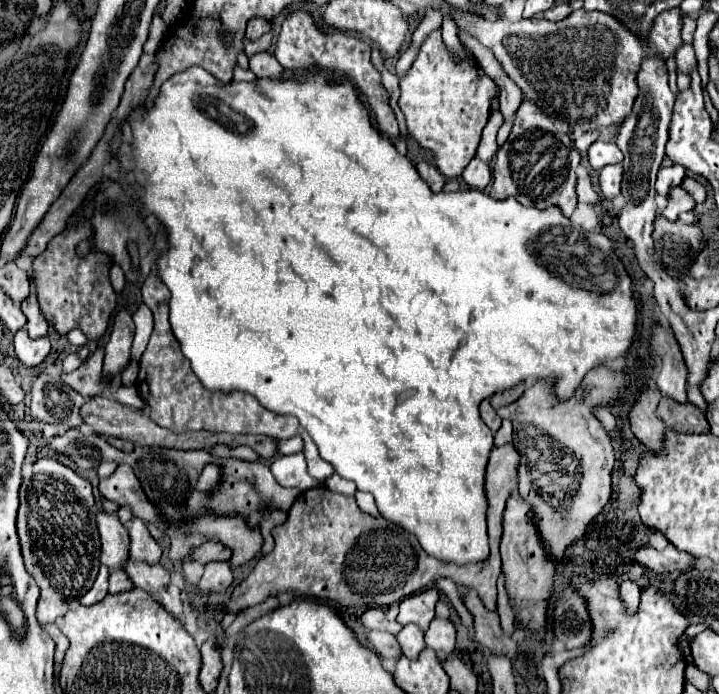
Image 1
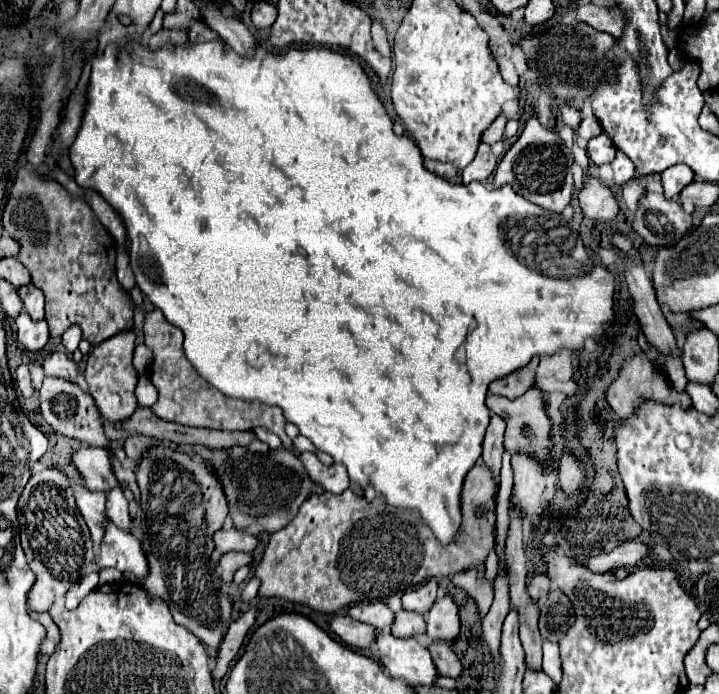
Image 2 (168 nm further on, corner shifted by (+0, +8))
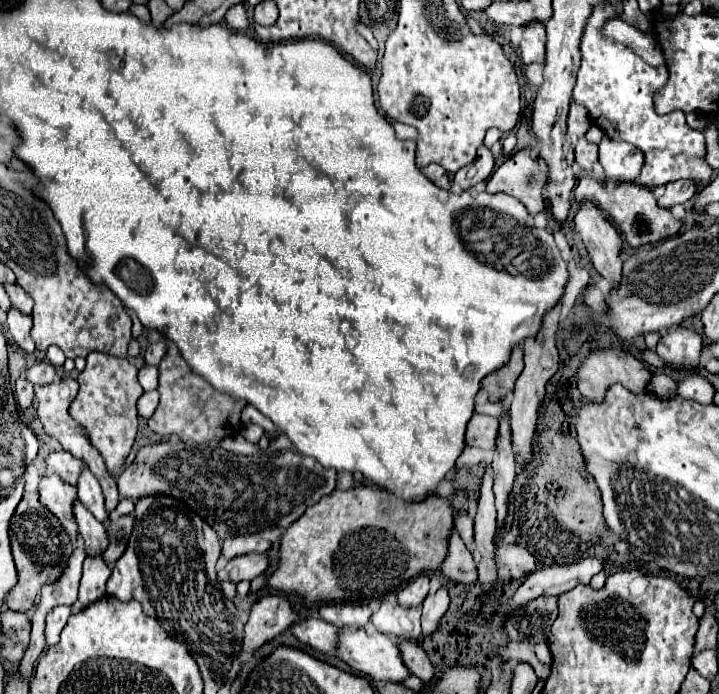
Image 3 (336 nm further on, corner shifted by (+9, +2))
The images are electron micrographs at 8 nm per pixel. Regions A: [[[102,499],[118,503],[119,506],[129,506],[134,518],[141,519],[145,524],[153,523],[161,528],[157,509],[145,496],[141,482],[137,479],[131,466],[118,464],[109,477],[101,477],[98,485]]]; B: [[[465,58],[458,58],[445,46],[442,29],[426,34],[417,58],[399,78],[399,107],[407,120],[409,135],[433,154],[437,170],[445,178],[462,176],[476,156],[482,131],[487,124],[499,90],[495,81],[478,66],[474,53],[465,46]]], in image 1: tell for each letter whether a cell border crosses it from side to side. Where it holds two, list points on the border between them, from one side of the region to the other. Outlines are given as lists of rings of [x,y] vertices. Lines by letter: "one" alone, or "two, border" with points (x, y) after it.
A: one
B: one

